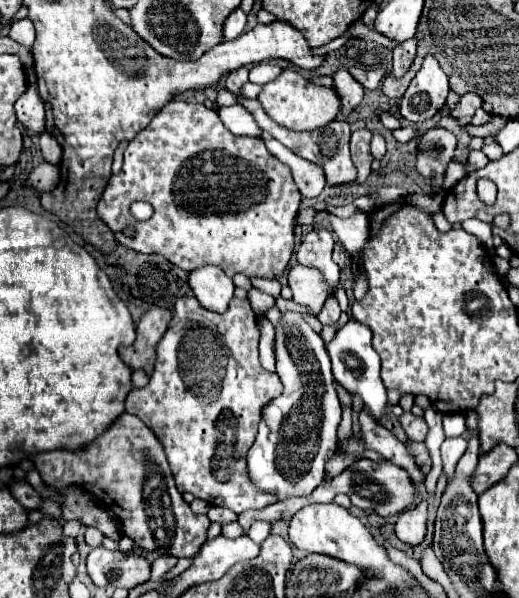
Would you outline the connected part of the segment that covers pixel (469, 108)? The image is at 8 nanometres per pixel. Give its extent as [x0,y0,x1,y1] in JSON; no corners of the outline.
[453,92,483,122]

